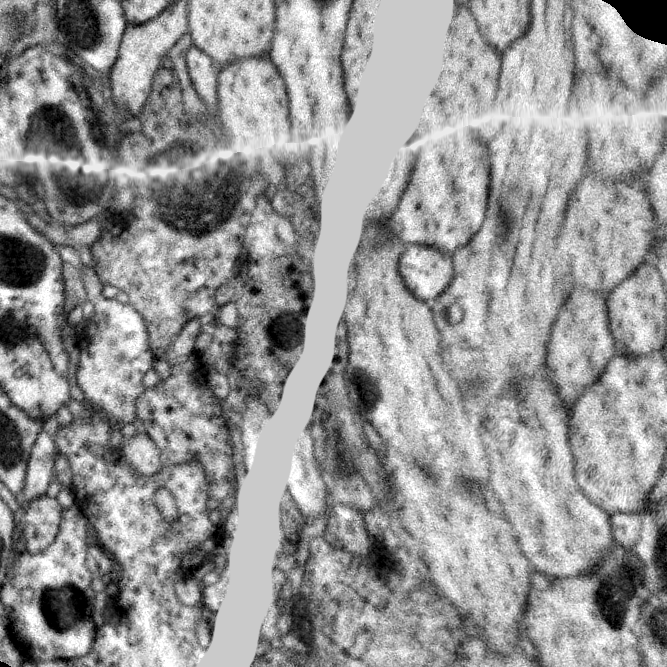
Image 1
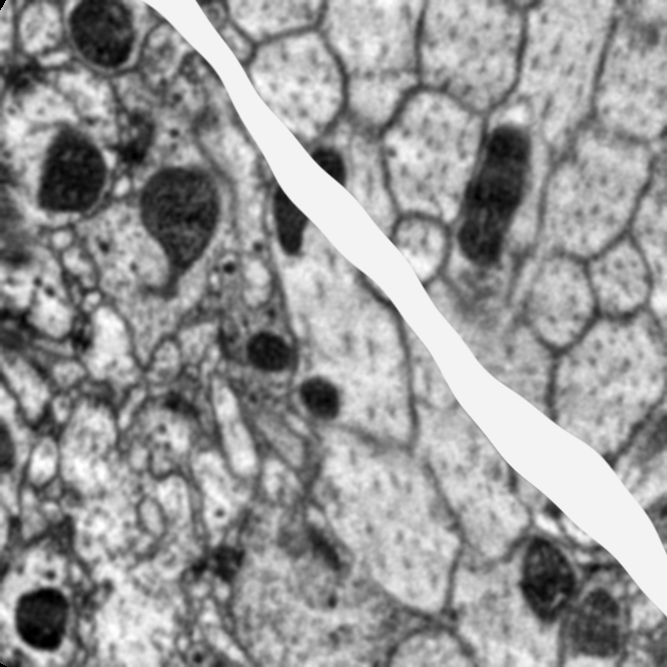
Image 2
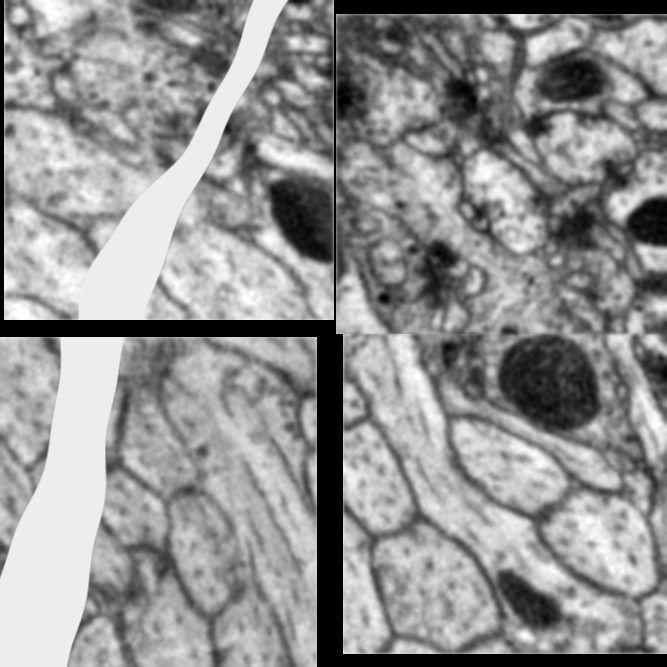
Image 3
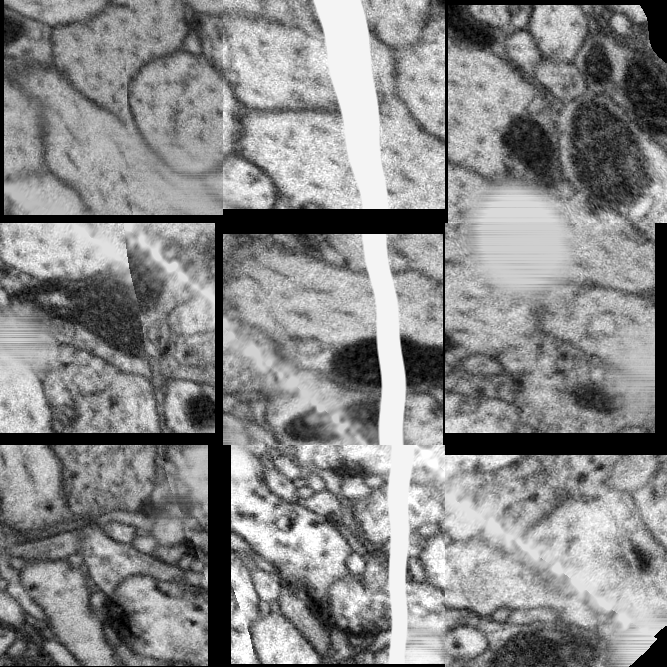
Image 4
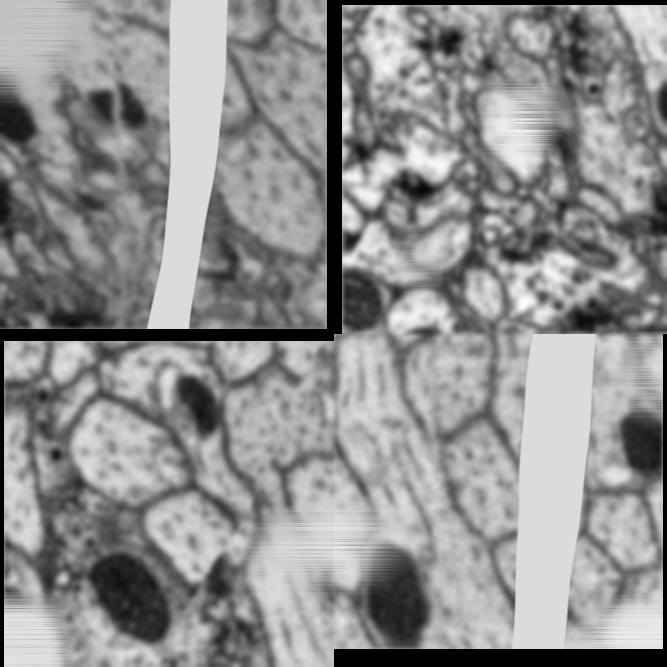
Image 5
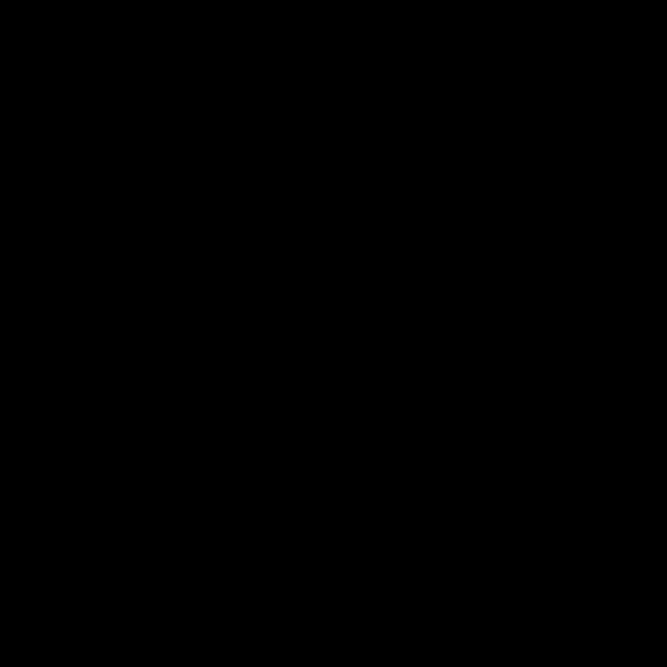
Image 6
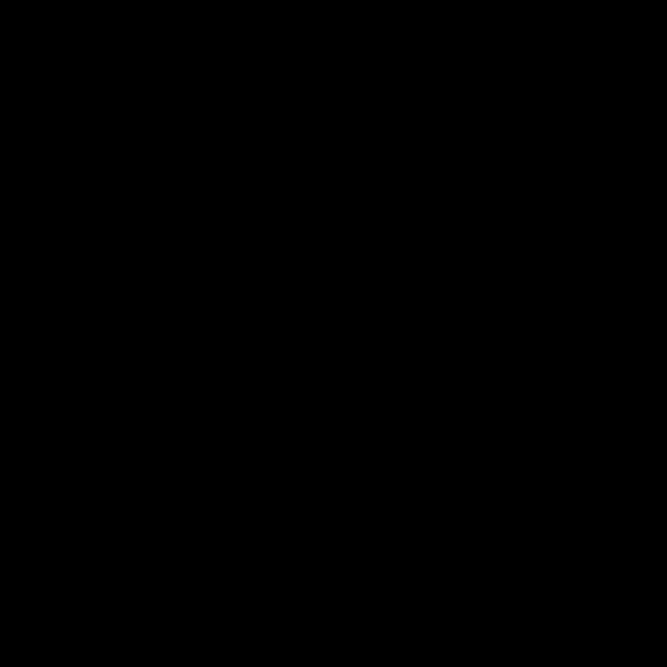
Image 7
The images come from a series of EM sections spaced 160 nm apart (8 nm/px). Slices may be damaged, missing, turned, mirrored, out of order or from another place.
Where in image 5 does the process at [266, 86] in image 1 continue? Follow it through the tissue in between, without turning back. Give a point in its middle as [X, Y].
[200, 542]

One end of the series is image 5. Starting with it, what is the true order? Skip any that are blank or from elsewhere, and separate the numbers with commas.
5, 3, 1, 2, 4

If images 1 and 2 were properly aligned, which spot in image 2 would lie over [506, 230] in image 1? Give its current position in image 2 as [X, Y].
[491, 218]

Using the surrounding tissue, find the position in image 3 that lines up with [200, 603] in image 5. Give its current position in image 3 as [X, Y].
[487, 356]

